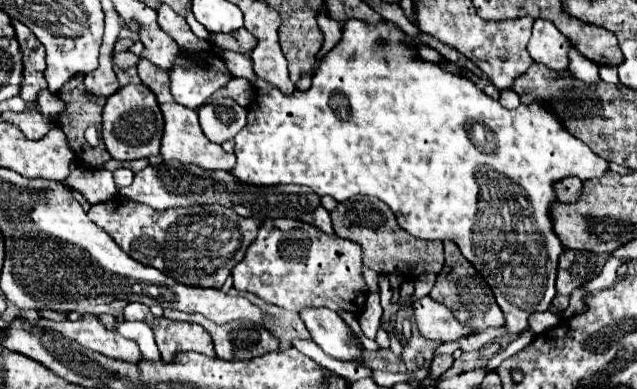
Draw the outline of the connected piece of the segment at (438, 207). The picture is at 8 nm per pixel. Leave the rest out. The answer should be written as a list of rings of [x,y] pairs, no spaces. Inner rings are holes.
[[[384,20],[376,25],[362,23],[362,21],[348,21],[342,27],[342,41],[322,59],[318,73],[312,77],[312,87],[308,91],[296,91],[292,97],[284,97],[282,91],[278,91],[274,85],[266,83],[264,79],[254,79],[250,85],[256,89],[254,99],[248,105],[248,125],[242,129],[240,135],[236,135],[236,147],[234,153],[238,157],[232,175],[238,177],[244,183],[250,185],[278,185],[278,183],[298,183],[298,185],[308,185],[316,195],[324,197],[330,195],[338,203],[354,197],[354,195],[368,195],[368,197],[378,197],[384,201],[396,215],[398,223],[410,231],[414,237],[422,239],[450,239],[458,245],[462,255],[482,273],[486,283],[490,285],[496,303],[500,305],[504,317],[506,317],[506,329],[508,333],[522,333],[528,327],[528,317],[536,311],[548,311],[556,289],[556,271],[558,271],[558,257],[562,251],[562,241],[558,235],[554,235],[552,219],[550,219],[550,207],[558,201],[554,195],[554,183],[576,175],[580,179],[592,179],[592,177],[602,177],[610,165],[608,161],[600,159],[588,145],[572,137],[556,119],[550,109],[538,105],[536,101],[532,105],[520,105],[516,109],[504,109],[498,101],[490,99],[484,91],[476,89],[476,85],[462,77],[462,75],[452,75],[444,69],[440,69],[436,63],[428,63],[420,57],[416,57],[412,47],[402,45],[402,33],[398,26],[391,21]],[[480,215],[492,215],[492,227],[478,227]]]

